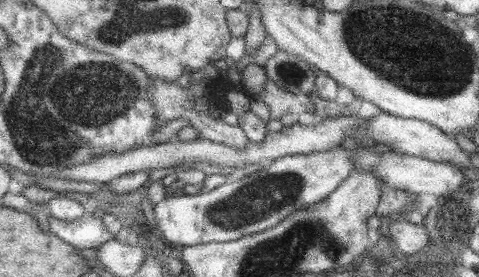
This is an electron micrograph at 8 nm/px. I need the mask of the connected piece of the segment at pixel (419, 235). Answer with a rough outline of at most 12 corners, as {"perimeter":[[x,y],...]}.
{"perimeter":[[390,217],[390,241],[403,254],[428,243],[423,225]]}

